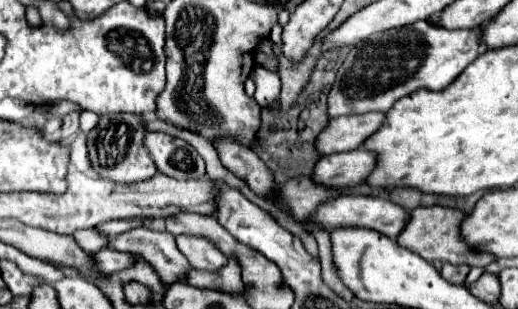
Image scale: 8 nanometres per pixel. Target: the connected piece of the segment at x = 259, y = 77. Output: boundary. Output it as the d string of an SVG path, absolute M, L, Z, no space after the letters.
M254 67L250 73L250 79L256 83L256 93L254 99L262 105L268 107L278 95L280 95L280 77L276 73L270 73L266 69Z

